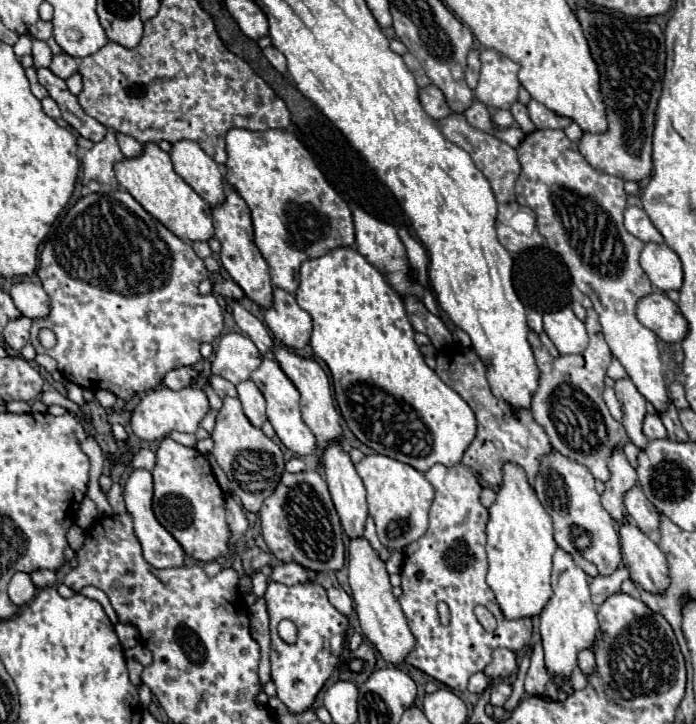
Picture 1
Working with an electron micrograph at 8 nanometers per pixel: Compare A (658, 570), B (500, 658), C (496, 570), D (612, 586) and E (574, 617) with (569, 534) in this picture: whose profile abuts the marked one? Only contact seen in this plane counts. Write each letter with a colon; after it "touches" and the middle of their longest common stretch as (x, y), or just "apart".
A: touches (619, 543)
B: apart
C: touches (547, 512)
D: touches (612, 572)
E: touches (565, 550)

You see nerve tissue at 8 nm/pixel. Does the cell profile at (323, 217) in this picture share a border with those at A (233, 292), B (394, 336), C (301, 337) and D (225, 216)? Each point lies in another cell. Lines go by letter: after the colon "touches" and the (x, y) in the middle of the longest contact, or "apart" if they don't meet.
A: apart
B: touches (314, 258)
C: touches (283, 289)
D: touches (253, 229)

